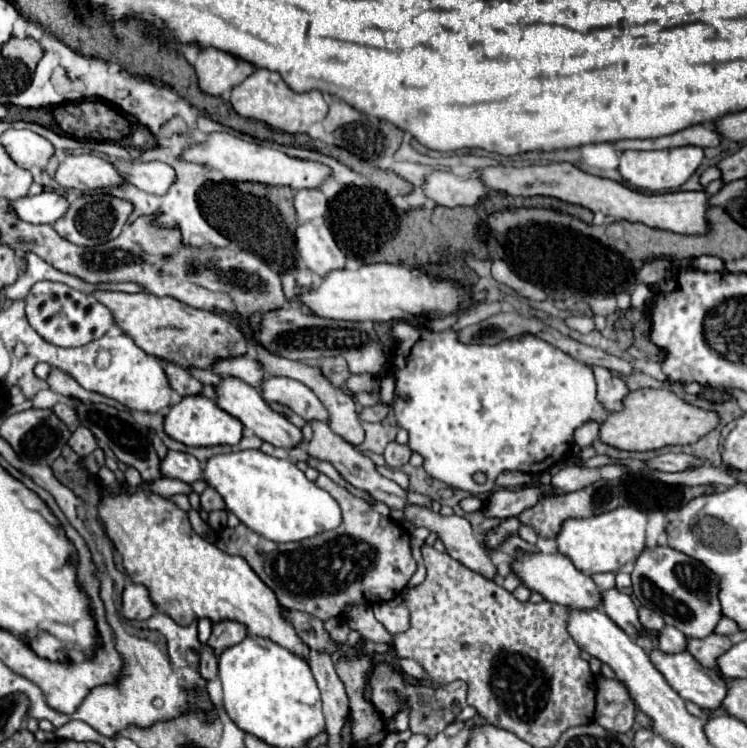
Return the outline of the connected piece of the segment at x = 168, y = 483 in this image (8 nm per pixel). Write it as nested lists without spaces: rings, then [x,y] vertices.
[[[161,478],[161,480],[153,482],[153,484],[143,482],[141,488],[147,488],[147,490],[151,490],[151,492],[159,494],[159,496],[165,496],[165,498],[169,498],[169,496],[173,496],[173,494],[187,494],[187,496],[189,496],[189,494],[193,492],[189,484],[185,484],[185,482],[181,482],[181,480],[173,480],[173,478]]]

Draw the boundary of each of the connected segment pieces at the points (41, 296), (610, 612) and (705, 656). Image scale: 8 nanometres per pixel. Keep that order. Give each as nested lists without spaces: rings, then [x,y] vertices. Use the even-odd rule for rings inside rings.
[[[37,282],[25,296],[25,316],[31,324],[31,328],[45,338],[47,342],[55,346],[83,346],[91,340],[101,338],[111,326],[113,326],[113,316],[111,312],[91,296],[73,290],[65,284],[59,282]]]
[[[609,588],[601,592],[601,608],[629,636],[635,636],[639,630],[643,630],[637,620],[637,606],[627,594],[619,592],[617,588]]]
[[[711,634],[707,638],[695,640],[689,638],[687,644],[687,652],[693,654],[693,658],[703,666],[709,668],[713,672],[717,672],[717,656],[721,656],[723,652],[727,652],[731,648],[731,640],[727,636],[719,636],[719,634]]]

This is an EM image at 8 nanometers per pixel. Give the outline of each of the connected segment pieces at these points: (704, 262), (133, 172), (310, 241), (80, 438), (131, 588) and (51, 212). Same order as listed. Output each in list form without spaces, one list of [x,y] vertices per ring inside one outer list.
[[[699,256],[695,258],[693,266],[703,272],[723,272],[725,270],[725,262],[717,256]]]
[[[117,158],[113,166],[129,184],[151,194],[165,194],[175,180],[173,168],[163,162],[133,162]]]
[[[303,222],[295,226],[293,236],[297,254],[311,272],[325,276],[331,270],[345,268],[345,254],[337,248],[333,234],[327,226]]]
[[[79,426],[73,436],[69,438],[69,446],[79,454],[79,456],[87,456],[97,448],[97,440],[93,436],[93,432],[85,426]]]
[[[127,582],[123,590],[123,616],[129,620],[147,620],[157,612],[157,606],[149,598],[149,590],[141,584]]]
[[[43,192],[39,196],[25,196],[9,202],[13,214],[29,224],[53,224],[69,208],[69,200],[57,192]]]

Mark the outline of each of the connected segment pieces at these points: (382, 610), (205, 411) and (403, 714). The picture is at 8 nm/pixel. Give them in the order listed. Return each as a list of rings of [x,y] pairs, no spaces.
[[[381,602],[373,606],[373,614],[387,628],[387,632],[399,634],[409,628],[409,610],[405,608],[405,604],[389,606],[387,602]]]
[[[185,396],[179,404],[175,404],[165,416],[165,432],[185,446],[219,446],[219,444],[239,444],[243,438],[243,424],[221,410],[213,400],[203,396]]]
[[[405,706],[397,716],[395,716],[395,722],[389,722],[389,728],[391,730],[407,730],[409,728],[409,706]]]

